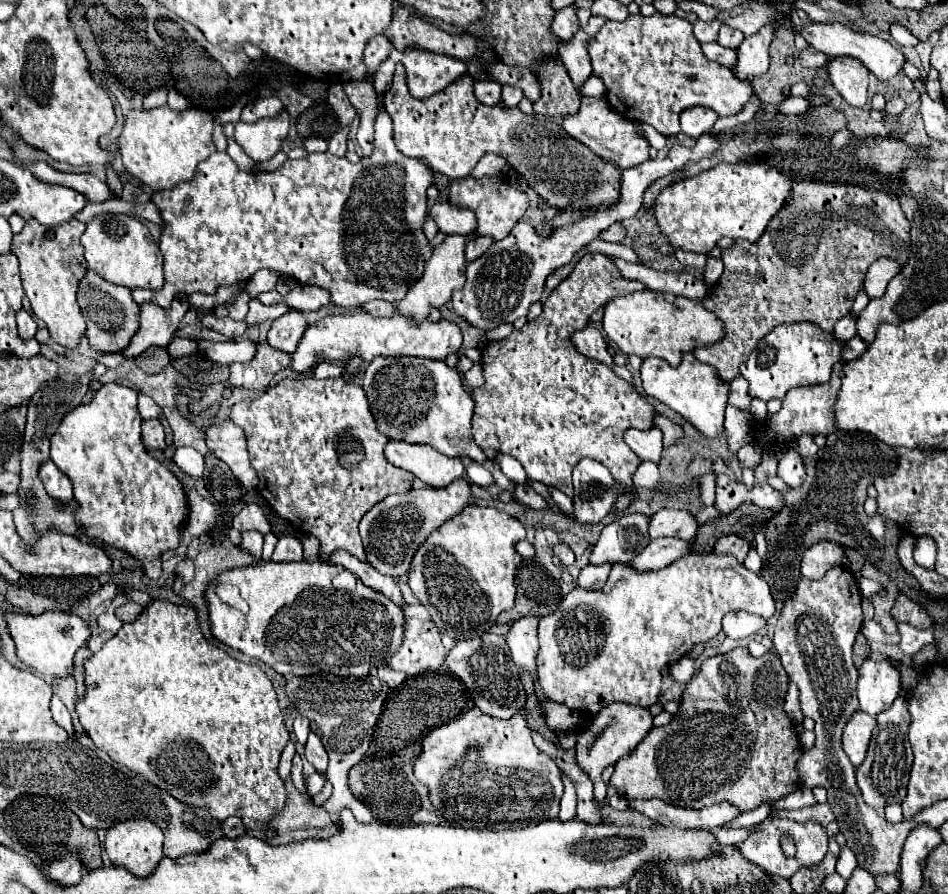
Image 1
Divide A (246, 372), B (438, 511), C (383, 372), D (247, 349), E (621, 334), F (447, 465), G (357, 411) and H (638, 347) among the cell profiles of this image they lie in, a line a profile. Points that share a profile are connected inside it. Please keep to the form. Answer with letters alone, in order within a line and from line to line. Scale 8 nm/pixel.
A
B
C
D
E H
F
G

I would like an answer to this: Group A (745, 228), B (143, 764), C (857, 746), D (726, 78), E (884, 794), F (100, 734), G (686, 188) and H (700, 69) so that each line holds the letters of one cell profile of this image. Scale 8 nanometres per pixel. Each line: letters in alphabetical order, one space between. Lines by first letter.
A G
B F
C
D H
E

